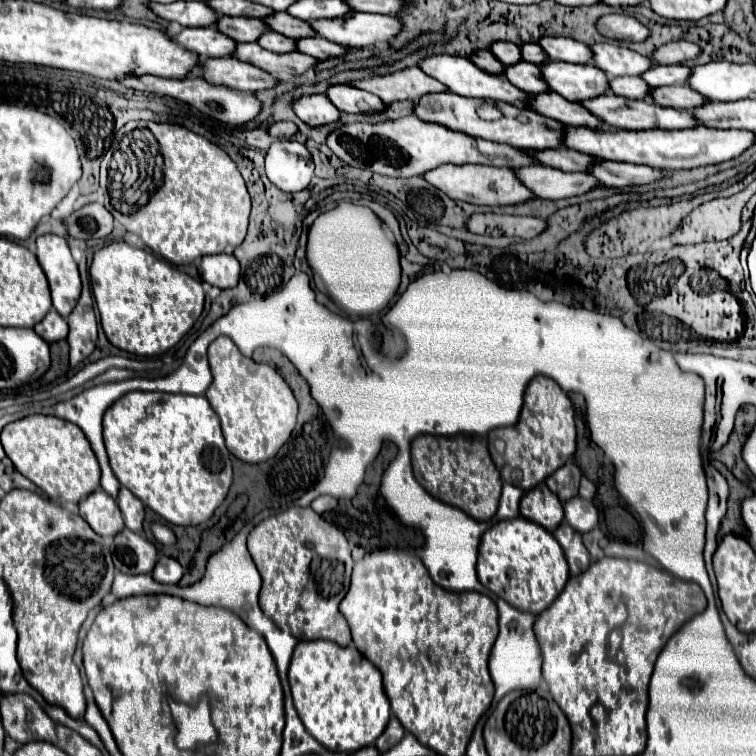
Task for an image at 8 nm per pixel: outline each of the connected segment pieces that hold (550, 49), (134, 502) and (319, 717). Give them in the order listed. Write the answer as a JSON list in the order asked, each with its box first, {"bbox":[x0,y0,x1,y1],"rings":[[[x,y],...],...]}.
[{"bbox":[538,37,594,63],"rings":[[[546,37],[538,41],[540,47],[546,49],[552,61],[568,61],[568,63],[592,63],[594,53],[586,43],[580,43],[570,37]]]},{"bbox":[118,487,144,533],"rings":[[[126,487],[120,489],[118,493],[118,507],[124,515],[124,523],[128,529],[132,529],[134,533],[142,533],[142,523],[144,523],[144,505],[136,499],[136,495],[132,495]]]},{"bbox":[288,639,390,753],"rings":[[[322,639],[300,641],[294,649],[288,681],[304,727],[330,751],[354,753],[374,745],[388,725],[390,703],[382,685],[382,675],[356,647],[338,647]]]}]

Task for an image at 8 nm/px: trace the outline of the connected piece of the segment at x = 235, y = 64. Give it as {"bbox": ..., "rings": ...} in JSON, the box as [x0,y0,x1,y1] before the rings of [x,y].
{"bbox":[202,57,278,91],"rings":[[[234,57],[208,59],[202,63],[202,77],[210,83],[226,83],[236,91],[264,91],[278,85],[278,79],[252,63],[244,63]]]}

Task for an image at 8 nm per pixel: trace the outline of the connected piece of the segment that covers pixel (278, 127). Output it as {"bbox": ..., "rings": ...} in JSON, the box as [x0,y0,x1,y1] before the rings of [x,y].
{"bbox":[270,121,298,139],"rings":[[[278,121],[270,127],[272,137],[286,137],[288,139],[288,137],[294,137],[296,133],[298,133],[298,127],[292,121]]]}

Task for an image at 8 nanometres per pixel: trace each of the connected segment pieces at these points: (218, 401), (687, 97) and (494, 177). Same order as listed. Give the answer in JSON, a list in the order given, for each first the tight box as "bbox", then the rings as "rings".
[{"bbox":[206,337,298,463],"rings":[[[218,337],[208,347],[208,361],[214,381],[206,399],[220,417],[228,451],[246,463],[262,463],[274,457],[296,425],[298,403],[290,385],[274,367],[244,357],[228,337]]]},{"bbox":[652,85,708,109],"rings":[[[670,85],[670,87],[658,87],[654,89],[652,99],[656,103],[664,103],[664,107],[686,107],[686,109],[696,109],[704,103],[708,103],[708,97],[700,95],[688,85]]]},{"bbox":[422,165,536,205],"rings":[[[440,165],[422,175],[430,185],[438,187],[452,199],[460,199],[474,205],[514,205],[536,199],[536,195],[516,177],[512,167],[488,167],[488,165]]]}]

